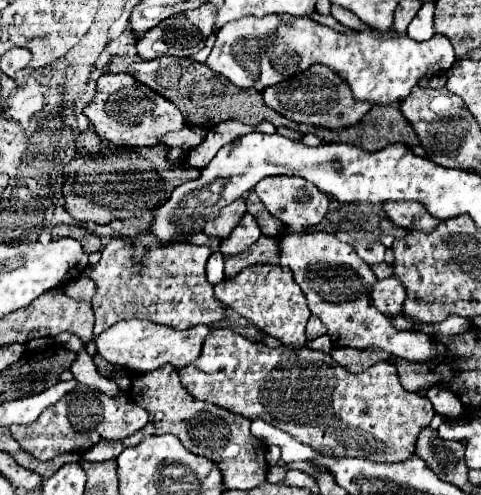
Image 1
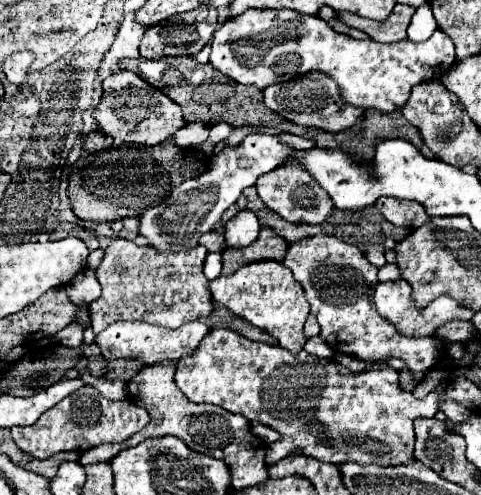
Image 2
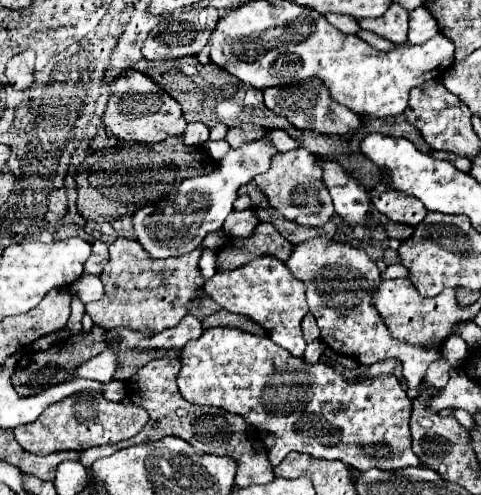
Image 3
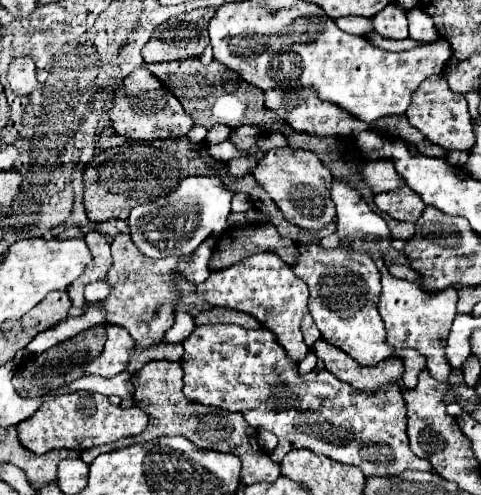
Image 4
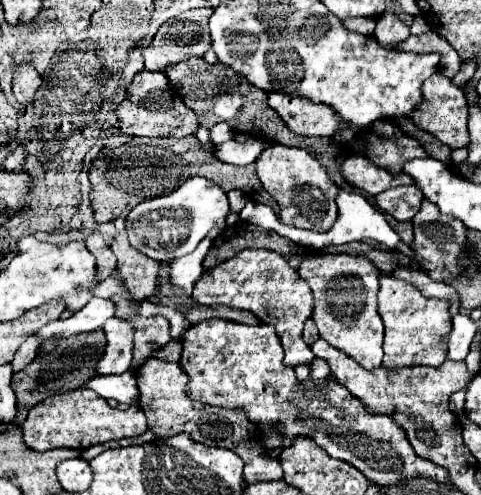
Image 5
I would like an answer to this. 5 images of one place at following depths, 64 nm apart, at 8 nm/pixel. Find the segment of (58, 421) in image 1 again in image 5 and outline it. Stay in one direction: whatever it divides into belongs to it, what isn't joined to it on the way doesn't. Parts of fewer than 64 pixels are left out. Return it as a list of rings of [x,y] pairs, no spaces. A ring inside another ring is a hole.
[[[78,388],[64,394],[54,394],[36,404],[26,420],[22,422],[22,440],[28,448],[36,452],[46,452],[54,448],[74,448],[86,450],[96,444],[106,444],[110,440],[120,440],[128,436],[140,436],[146,432],[146,416],[140,406],[130,406],[126,410],[112,408],[108,402],[92,390]]]

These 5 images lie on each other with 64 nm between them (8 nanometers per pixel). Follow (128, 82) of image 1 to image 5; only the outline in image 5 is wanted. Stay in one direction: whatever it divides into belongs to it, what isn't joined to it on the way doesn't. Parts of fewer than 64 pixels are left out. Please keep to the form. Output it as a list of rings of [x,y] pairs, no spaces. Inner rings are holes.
[[[148,70],[138,72],[134,76],[132,84],[126,88],[124,100],[116,108],[116,116],[118,116],[120,132],[128,134],[128,136],[182,138],[182,136],[194,134],[194,130],[198,128],[196,114],[190,112],[188,108],[184,108],[184,102],[180,100],[180,96],[176,96],[176,92],[172,92],[172,88],[168,88],[168,80],[166,80],[164,72],[148,72]]]

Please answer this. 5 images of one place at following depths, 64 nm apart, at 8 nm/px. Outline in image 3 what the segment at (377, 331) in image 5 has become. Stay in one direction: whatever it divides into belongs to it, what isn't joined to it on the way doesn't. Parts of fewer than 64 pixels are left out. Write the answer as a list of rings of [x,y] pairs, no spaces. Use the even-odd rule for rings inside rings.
[[[318,236],[296,244],[286,266],[300,282],[306,284],[308,306],[318,320],[320,340],[332,348],[332,352],[340,352],[340,356],[348,356],[362,366],[370,366],[386,358],[398,358],[404,364],[404,378],[410,388],[416,388],[424,380],[428,366],[440,358],[438,344],[410,344],[392,336],[372,304],[372,296],[376,294],[382,278],[378,266],[364,250],[352,248],[334,238]]]

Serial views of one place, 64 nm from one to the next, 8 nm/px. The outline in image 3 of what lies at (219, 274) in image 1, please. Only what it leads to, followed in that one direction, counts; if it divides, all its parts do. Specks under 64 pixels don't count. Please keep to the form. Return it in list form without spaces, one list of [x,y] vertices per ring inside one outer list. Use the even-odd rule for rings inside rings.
[[[204,250],[204,256],[200,258],[200,272],[206,280],[212,278],[218,272],[216,270],[216,252],[214,250]]]

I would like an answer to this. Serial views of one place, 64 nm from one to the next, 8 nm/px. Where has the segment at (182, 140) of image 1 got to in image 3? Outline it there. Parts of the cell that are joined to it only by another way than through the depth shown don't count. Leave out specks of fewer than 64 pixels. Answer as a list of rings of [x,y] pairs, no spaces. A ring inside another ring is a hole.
[[[200,122],[188,124],[182,138],[184,138],[184,142],[188,146],[202,146],[208,140],[208,128],[204,124],[200,124]]]

